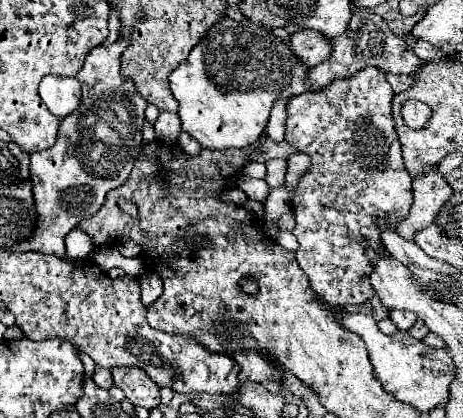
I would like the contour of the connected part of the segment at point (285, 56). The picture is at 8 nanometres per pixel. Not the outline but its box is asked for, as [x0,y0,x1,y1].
[169,19,307,149]

